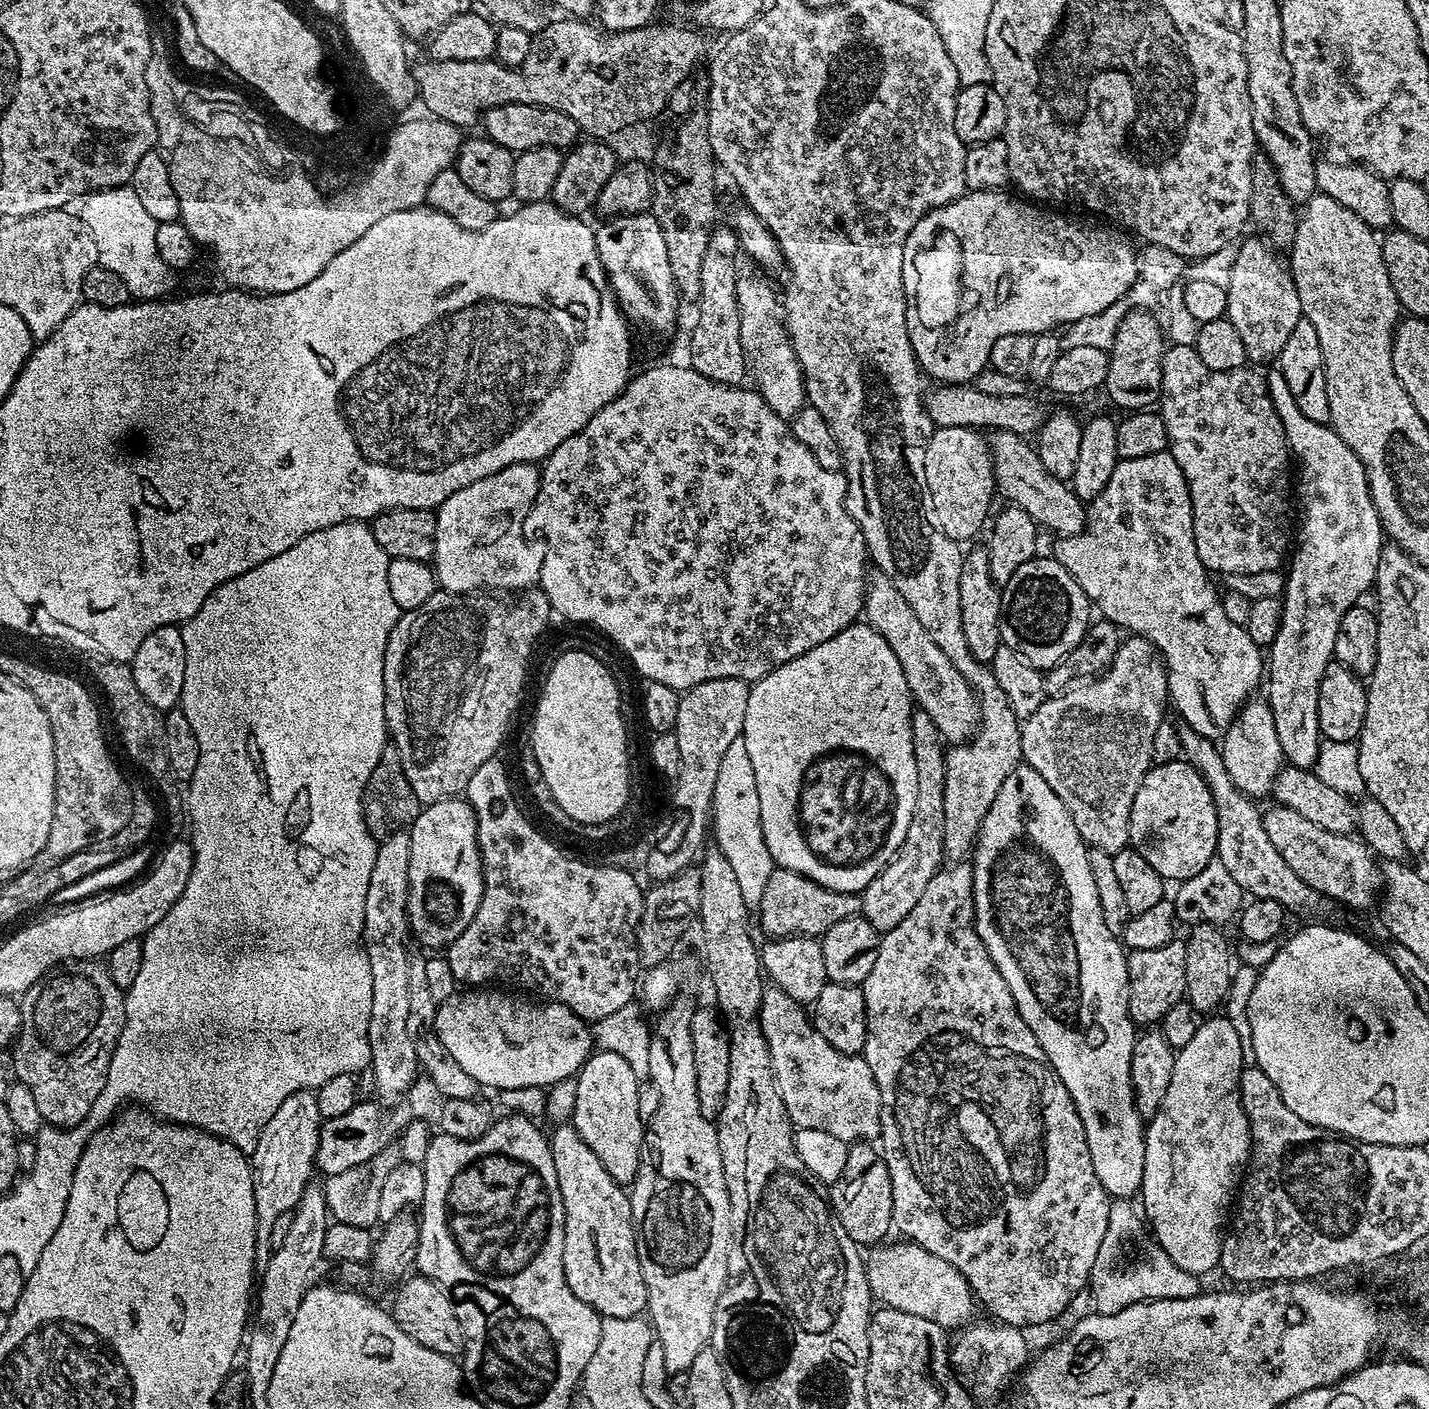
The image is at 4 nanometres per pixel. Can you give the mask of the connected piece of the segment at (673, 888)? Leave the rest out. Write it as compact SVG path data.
M689 866L674 878L651 885L644 894L644 909L636 931L636 949L641 965L645 969L657 968L669 959L676 943L684 936L688 927L697 923L702 902L702 882L700 873Z

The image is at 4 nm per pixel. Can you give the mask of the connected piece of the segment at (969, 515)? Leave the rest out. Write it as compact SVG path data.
M936 428L924 455L923 477L934 523L941 532L957 542L974 539L980 527L989 523L993 511L992 496L997 495L992 449L989 441L980 436L983 435L975 428Z

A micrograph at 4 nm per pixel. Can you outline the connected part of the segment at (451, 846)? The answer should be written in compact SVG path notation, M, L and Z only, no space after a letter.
M453 798L443 800L442 802L434 802L433 804L421 807L420 813L413 823L410 825L410 868L408 874L408 927L414 940L417 940L424 948L432 948L428 950L444 950L448 945L454 942L454 938L458 938L458 934L462 934L462 930L466 930L466 926L470 926L470 922L474 919L474 914L478 914L478 902L482 902L482 890L484 889L484 871L482 870L482 858L480 857L480 847L478 846L478 838L476 837L476 815L474 810L468 804L467 799Z

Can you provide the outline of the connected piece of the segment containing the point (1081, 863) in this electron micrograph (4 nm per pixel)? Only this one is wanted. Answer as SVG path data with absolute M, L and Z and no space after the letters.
M1021 762L1002 782L1002 790L994 798L990 810L976 835L974 851L970 856L972 866L972 897L974 898L974 918L976 919L976 933L982 938L982 946L986 946L986 954L998 966L998 974L1006 978L1006 986L1010 986L1010 994L1014 994L1014 1002L1018 1006L1018 1014L1022 1014L1022 1022L1030 1026L1034 1038L1038 1038L1038 1046L1048 1055L1052 1068L1062 1078L1062 1086L1070 1094L1076 1107L1078 1118L1082 1118L1082 1126L1086 1130L1086 1146L1090 1146L1090 1162L1094 1162L1094 1174L1098 1174L1098 1182L1102 1182L1109 1197L1135 1197L1140 1184L1145 1183L1143 1163L1146 1159L1144 1153L1145 1121L1136 1109L1136 1099L1130 1078L1130 1058L1134 1050L1134 1042L1138 1035L1137 1025L1132 1023L1130 1014L1130 978L1128 977L1128 957L1126 949L1118 939L1117 933L1106 930L1106 922L1102 918L1102 906L1098 902L1098 886L1094 886L1094 874L1090 871L1088 861L1089 847L1078 834L1078 826L1074 826L1074 818L1070 818L1070 810L1050 790L1046 778L1038 774L1030 765Z

